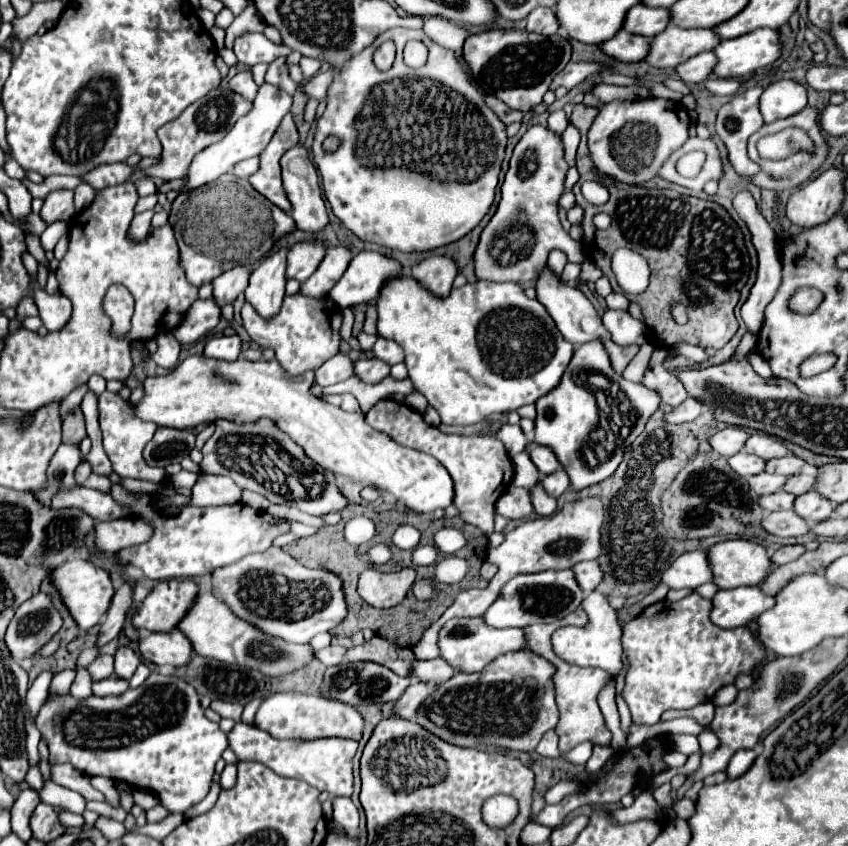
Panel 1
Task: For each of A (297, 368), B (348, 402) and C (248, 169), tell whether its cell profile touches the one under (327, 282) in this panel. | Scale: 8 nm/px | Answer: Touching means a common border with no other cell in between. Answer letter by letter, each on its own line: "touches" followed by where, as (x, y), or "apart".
A: touches (312, 296)
B: apart
C: apart

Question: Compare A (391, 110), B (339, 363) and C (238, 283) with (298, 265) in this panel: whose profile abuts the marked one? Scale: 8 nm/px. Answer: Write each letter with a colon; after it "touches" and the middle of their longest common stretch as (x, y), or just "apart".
A: apart
B: apart
C: apart

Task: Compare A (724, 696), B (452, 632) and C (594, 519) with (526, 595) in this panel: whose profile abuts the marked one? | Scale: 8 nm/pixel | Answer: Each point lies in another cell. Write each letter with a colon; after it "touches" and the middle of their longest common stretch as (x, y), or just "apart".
A: apart
B: touches (499, 628)
C: touches (520, 573)

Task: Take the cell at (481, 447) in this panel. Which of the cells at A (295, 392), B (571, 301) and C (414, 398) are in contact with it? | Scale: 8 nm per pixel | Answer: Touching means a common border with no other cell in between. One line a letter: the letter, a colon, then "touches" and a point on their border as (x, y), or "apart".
A: touches (422, 452)
B: apart
C: touches (415, 410)

